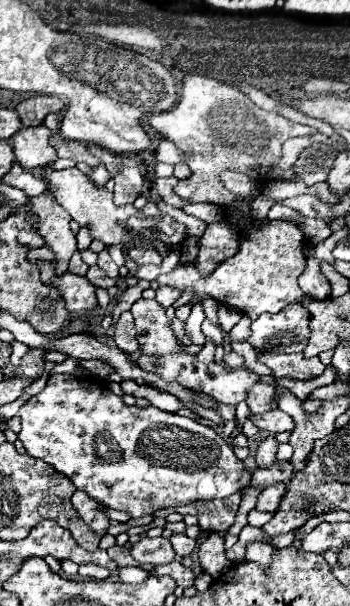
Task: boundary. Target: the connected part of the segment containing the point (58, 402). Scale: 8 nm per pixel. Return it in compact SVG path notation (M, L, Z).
M52 374L46 388L20 408L20 422L22 430L18 440L30 456L52 464L58 472L66 474L78 490L86 492L94 500L100 500L108 508L130 514L130 518L142 518L144 514L152 514L168 506L226 498L250 486L250 472L244 462L236 458L232 446L210 426L154 406L128 406L122 396L116 396L94 378Z

